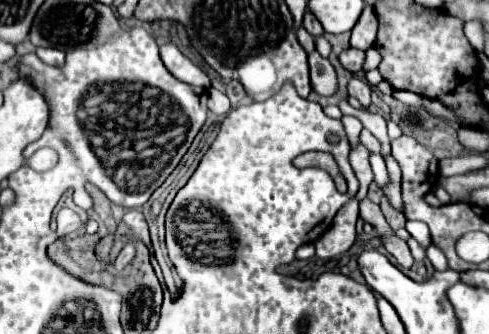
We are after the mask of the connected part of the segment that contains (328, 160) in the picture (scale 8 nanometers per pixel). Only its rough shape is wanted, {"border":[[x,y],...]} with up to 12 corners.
{"border":[[307,152],[295,158],[297,168],[323,168],[339,192],[347,182],[329,152]]}

